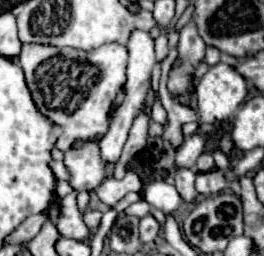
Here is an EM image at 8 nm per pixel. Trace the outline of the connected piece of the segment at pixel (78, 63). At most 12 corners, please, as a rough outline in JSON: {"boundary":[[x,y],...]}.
{"boundary":[[22,44],[56,148],[106,134],[126,46]]}

